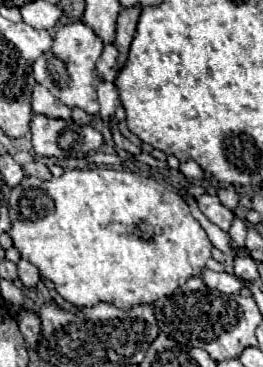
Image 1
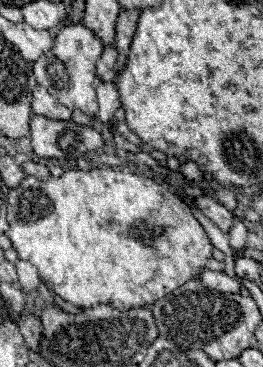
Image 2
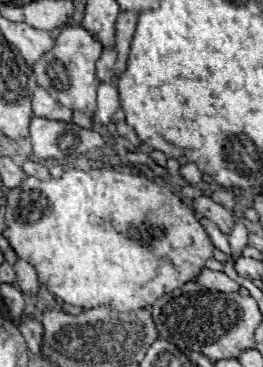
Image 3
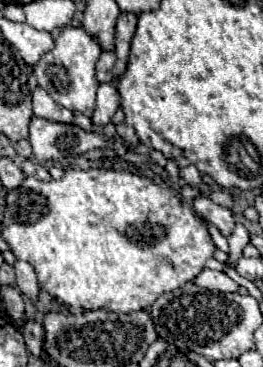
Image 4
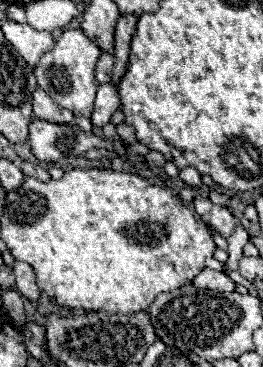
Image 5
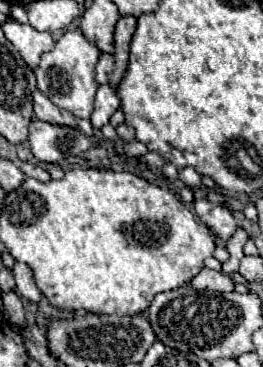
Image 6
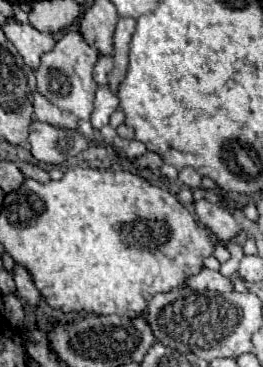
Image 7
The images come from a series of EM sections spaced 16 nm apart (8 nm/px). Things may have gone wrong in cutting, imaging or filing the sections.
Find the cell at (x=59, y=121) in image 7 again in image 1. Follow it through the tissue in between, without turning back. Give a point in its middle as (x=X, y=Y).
(x=44, y=102)

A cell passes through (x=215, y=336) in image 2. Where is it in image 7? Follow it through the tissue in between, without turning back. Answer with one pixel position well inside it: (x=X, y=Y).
(x=208, y=325)

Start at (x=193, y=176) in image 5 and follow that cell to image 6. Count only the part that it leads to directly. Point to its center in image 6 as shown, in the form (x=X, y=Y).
(x=189, y=175)

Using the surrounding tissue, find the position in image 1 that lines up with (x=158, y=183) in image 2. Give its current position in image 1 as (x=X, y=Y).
(x=158, y=183)

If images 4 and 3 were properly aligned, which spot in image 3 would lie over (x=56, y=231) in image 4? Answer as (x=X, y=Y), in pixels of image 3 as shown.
(x=56, y=231)

